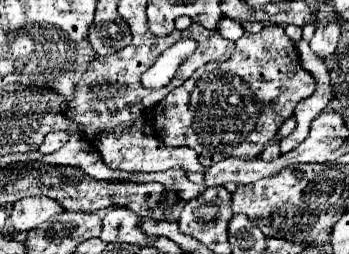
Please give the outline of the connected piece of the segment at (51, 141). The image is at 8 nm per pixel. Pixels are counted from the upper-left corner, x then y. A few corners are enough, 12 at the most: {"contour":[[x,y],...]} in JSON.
{"contour":[[48,133],[40,145],[42,153],[58,151],[68,139],[68,133]]}

